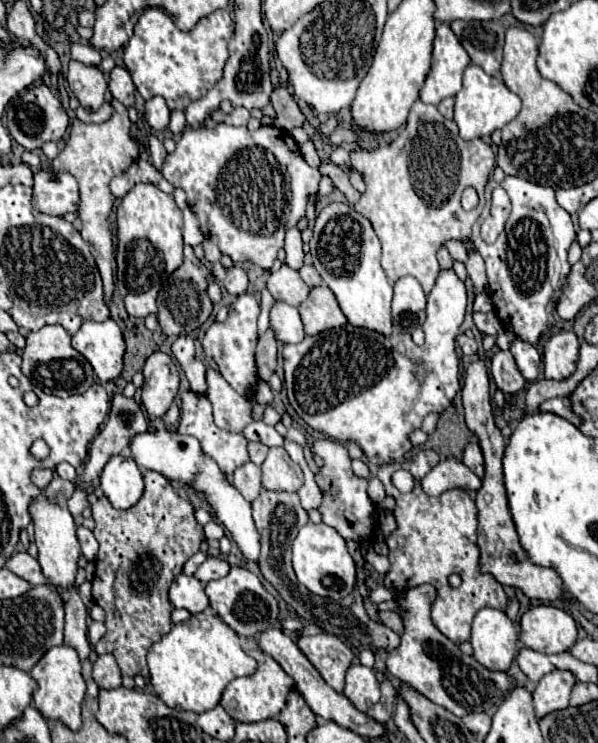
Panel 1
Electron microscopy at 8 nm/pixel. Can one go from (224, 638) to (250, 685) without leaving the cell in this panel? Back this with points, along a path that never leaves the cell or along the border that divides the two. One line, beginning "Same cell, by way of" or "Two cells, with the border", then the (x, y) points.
Two cells, with the border (220, 705), (221, 696), (225, 688), (235, 678), (252, 676), (257, 671), (257, 661), (248, 655), (247, 650)

